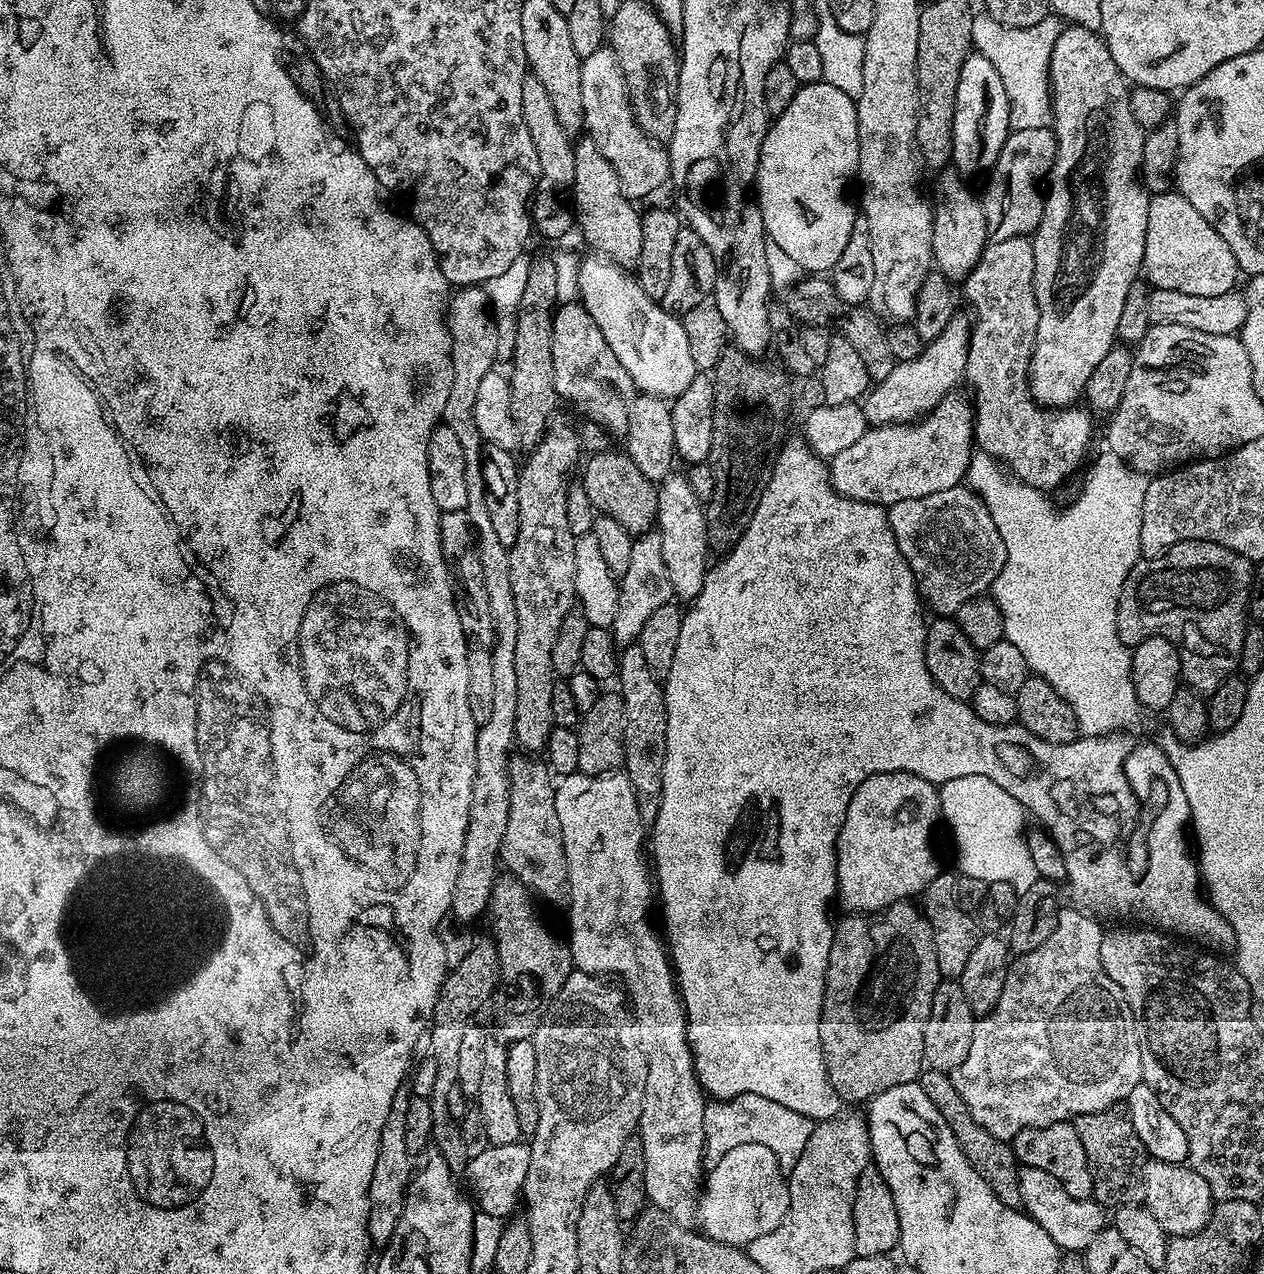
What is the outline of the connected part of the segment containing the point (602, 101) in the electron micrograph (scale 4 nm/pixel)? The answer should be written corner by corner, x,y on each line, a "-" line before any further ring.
611,46
594,50
594,54
583,57
580,62
582,70
582,110
587,135
602,150
602,158
614,166
618,174
618,182
622,182
622,194
626,194
633,202
640,202
643,196
656,192
667,185
670,180
668,170
668,150
661,141
652,140
641,130
632,113
630,98
626,90
626,78
622,78
622,66
618,66
618,54
614,54

